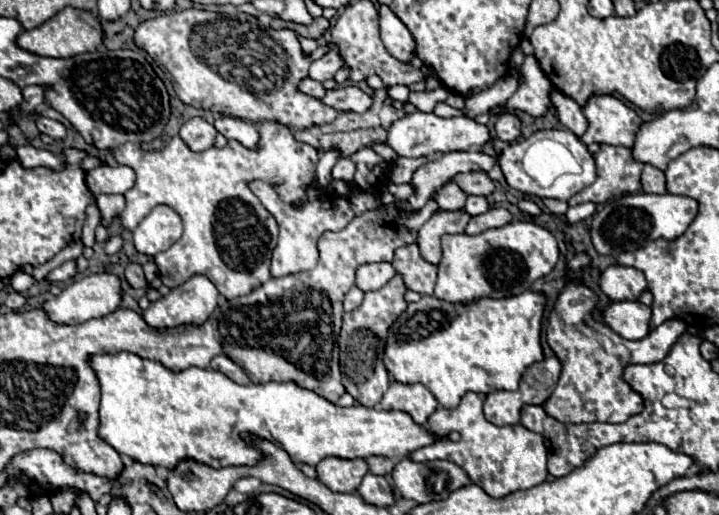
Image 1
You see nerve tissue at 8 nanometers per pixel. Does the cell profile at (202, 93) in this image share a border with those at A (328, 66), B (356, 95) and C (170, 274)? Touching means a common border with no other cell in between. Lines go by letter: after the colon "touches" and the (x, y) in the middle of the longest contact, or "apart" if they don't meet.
A: touches (308, 68)
B: touches (329, 105)
C: touches (277, 122)

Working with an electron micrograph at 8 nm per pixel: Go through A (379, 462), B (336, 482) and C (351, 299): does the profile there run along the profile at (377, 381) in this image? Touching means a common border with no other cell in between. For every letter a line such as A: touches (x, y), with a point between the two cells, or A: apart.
A: apart
B: apart
C: touches (358, 306)

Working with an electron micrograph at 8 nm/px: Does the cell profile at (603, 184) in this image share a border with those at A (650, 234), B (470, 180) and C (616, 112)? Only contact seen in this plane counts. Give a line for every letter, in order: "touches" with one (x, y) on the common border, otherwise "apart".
A: touches (622, 195)
B: apart
C: touches (615, 145)

